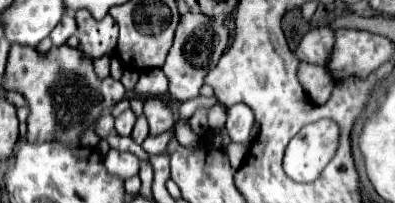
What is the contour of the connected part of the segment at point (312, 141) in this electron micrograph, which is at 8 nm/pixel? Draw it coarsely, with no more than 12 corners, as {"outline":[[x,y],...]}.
{"outline":[[331,121],[303,127],[287,145],[283,169],[313,181],[337,149]]}

